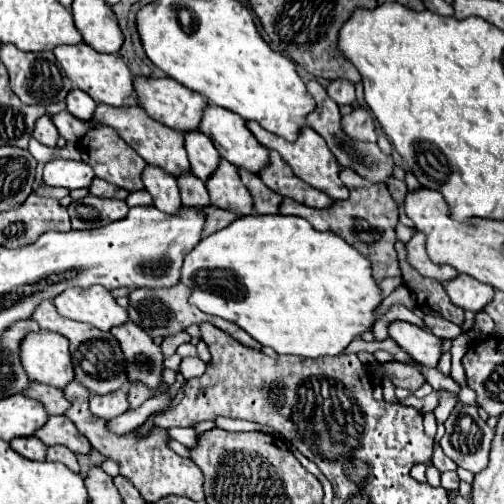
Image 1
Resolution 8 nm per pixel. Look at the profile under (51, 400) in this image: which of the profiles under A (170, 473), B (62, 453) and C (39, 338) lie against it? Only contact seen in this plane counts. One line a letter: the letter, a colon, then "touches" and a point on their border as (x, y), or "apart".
A: touches (67, 401)
B: apart
C: touches (46, 384)

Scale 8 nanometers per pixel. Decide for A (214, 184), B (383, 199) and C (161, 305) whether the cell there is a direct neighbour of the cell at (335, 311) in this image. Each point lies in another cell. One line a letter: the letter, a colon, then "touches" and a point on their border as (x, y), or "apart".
A: touches (245, 215)
B: touches (338, 236)
C: touches (218, 316)

